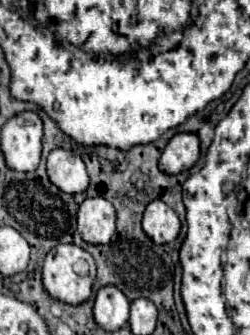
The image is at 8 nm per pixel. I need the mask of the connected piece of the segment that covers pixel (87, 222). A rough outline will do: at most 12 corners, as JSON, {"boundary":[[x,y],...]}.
{"boundary":[[85,198],[77,230],[89,244],[109,244],[115,208],[105,198]]}

